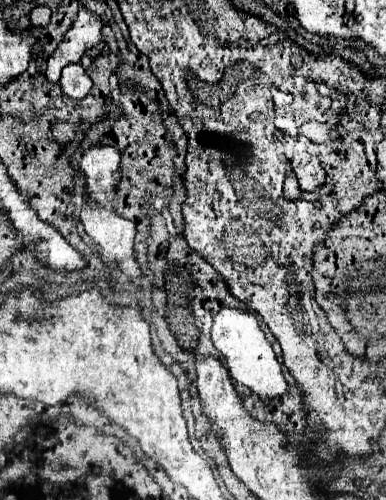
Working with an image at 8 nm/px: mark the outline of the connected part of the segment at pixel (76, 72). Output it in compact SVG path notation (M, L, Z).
M72 64L66 70L62 70L62 78L60 78L60 86L62 92L70 98L84 98L90 88L92 88L92 80L88 78L88 74L84 72L84 68L80 64Z

